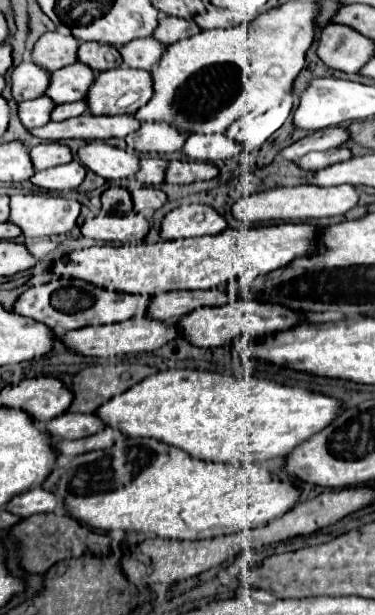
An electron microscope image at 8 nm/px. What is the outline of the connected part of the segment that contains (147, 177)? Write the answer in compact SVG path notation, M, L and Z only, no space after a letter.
M141 159L139 161L139 171L133 175L139 183L143 185L161 185L165 177L165 159Z

